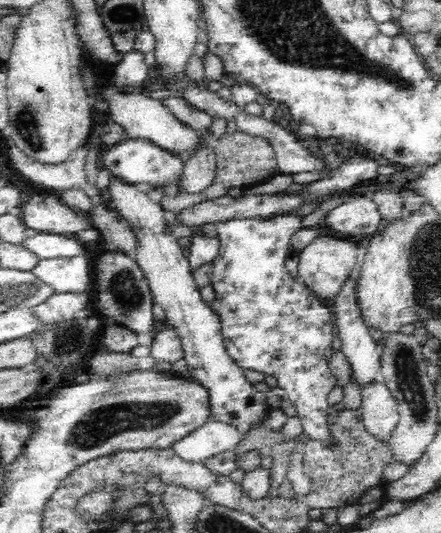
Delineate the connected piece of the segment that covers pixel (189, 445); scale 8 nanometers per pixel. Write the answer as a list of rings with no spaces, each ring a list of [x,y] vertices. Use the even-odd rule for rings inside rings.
[[[212,416],[204,425],[176,442],[173,450],[186,461],[202,462],[204,458],[223,451],[234,451],[242,438],[243,433],[236,426]]]

